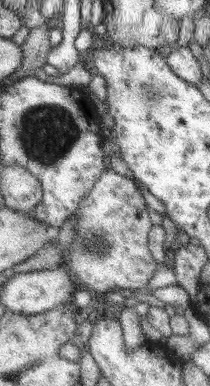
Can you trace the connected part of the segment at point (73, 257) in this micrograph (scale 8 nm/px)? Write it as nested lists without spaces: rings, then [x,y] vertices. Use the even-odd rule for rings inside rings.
[[[105,170],[69,220],[73,222],[71,232],[75,238],[65,250],[65,262],[61,266],[75,278],[75,290],[93,290],[103,296],[117,290],[145,292],[159,262],[147,248],[153,226],[141,190],[133,180]]]

